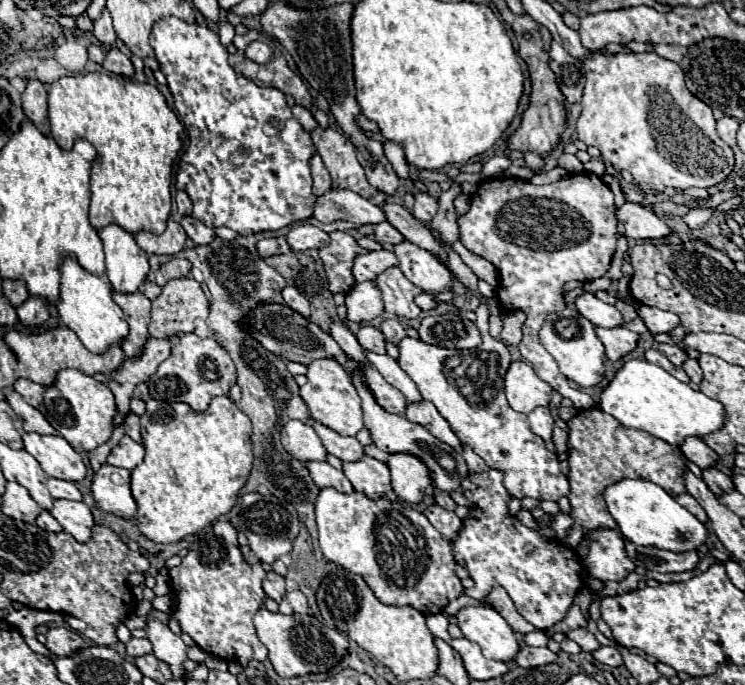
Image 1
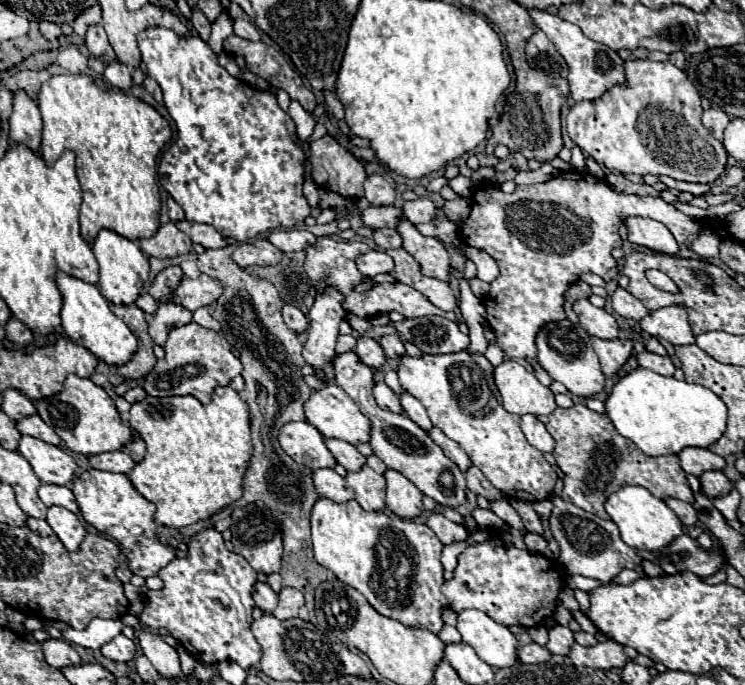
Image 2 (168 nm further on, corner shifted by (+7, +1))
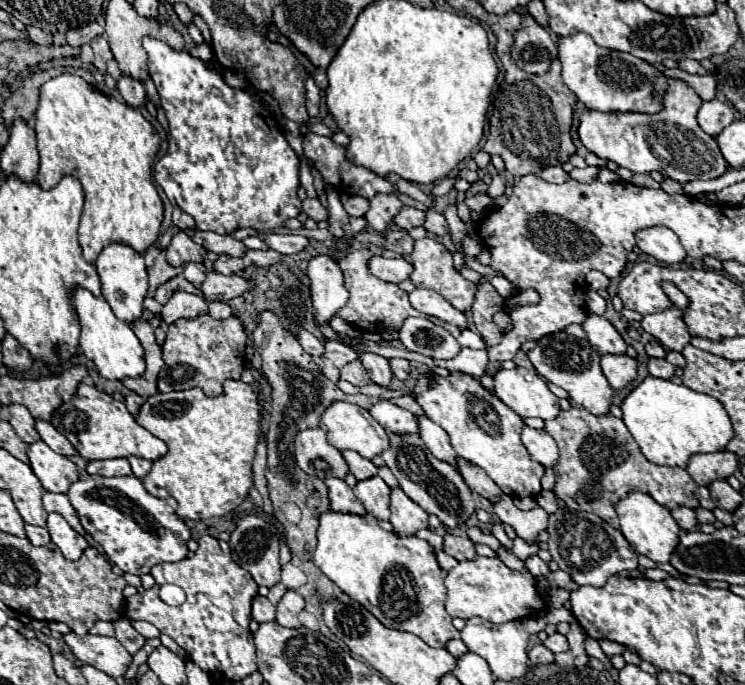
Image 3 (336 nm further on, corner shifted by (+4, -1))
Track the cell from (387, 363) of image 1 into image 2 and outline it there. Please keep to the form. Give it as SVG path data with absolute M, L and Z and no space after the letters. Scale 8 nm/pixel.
M407 391L399 393L399 399L401 399L401 407L403 407L405 415L407 415L411 421L415 421L415 423L417 423L421 429L425 429L425 431L429 431L429 429L433 427L427 411L425 411L425 407L421 405L419 399L415 399L415 397L409 395Z

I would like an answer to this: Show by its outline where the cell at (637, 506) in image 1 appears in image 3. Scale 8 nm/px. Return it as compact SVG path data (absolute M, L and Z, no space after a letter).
M634 491L616 503L616 511L618 511L618 519L620 519L620 531L626 537L626 541L634 547L636 553L646 555L648 559L652 559L656 563L670 561L670 555L678 545L680 527L678 527L678 523L674 523L674 517L670 515L670 511L666 507L656 503L650 495Z

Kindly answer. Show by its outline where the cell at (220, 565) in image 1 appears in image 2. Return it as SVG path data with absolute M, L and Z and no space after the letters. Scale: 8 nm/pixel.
M215 527L203 529L187 543L187 557L175 557L159 571L165 587L147 593L147 605L139 619L153 629L165 627L181 645L205 665L219 661L235 661L243 669L259 665L261 647L251 633L251 613L255 601L251 597L257 571L245 557L229 551Z

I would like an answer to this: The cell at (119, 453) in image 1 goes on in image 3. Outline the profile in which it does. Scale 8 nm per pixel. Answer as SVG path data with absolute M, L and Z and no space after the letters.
M106 459L106 461L90 461L88 469L90 475L100 477L120 477L120 475L132 475L128 459Z

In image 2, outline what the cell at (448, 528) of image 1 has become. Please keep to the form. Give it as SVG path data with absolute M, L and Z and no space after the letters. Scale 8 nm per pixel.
M431 513L425 521L425 525L429 529L433 529L433 533L439 537L439 541L443 545L451 545L455 541L465 541L467 535L465 535L465 527L463 525L457 525L449 519L445 519L441 513Z

